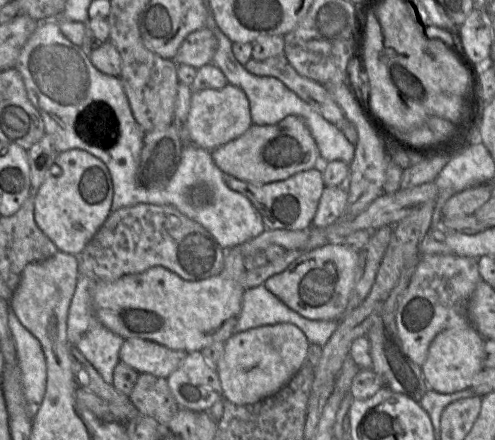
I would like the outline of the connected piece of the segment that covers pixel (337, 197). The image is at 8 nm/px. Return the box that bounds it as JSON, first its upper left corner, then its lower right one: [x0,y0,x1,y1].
[312,186,348,228]

